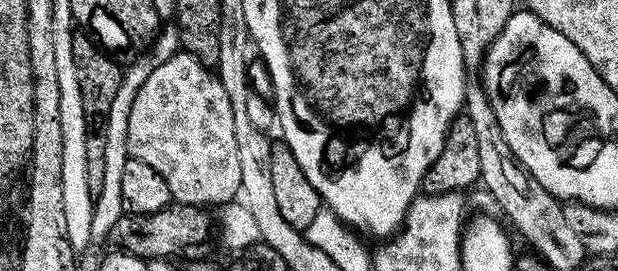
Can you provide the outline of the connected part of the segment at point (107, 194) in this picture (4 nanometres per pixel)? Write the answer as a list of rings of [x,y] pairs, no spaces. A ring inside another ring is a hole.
[[[163,25],[159,28],[159,34],[151,42],[151,46],[137,59],[126,64],[121,85],[117,85],[117,94],[113,97],[113,105],[109,107],[109,113],[102,126],[101,132],[105,137],[105,177],[101,183],[101,189],[94,196],[92,209],[92,240],[106,240],[111,234],[113,225],[125,214],[125,204],[121,197],[121,176],[125,174],[125,165],[129,158],[127,146],[129,145],[129,112],[133,109],[133,101],[137,99],[137,93],[141,85],[149,79],[149,73],[157,69],[165,61],[169,61],[174,55],[180,54],[179,28],[174,25]]]

